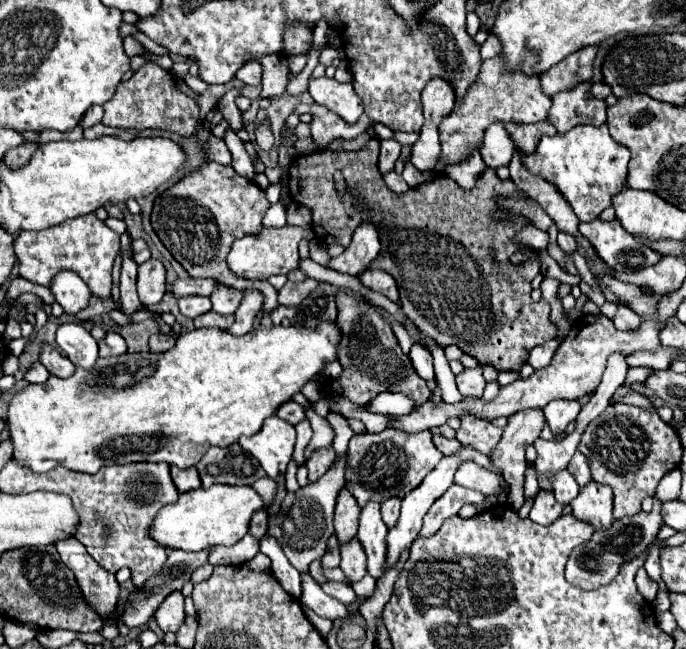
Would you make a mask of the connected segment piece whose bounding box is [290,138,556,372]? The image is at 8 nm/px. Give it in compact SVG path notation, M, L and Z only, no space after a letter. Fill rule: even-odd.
M372 138L366 142L362 150L356 152L322 150L322 152L296 156L290 164L290 196L294 202L306 206L312 212L312 224L316 228L326 228L326 234L334 236L336 242L344 248L348 248L358 224L372 222L378 228L382 250L368 268L380 268L396 280L404 314L436 344L440 346L456 344L464 354L476 358L480 366L492 364L498 372L510 372L522 368L534 346L540 346L556 336L556 326L550 322L550 304L544 300L534 302L530 298L532 288L528 280L532 280L538 274L540 264L536 260L528 260L522 266L514 266L510 262L496 264L490 254L490 252L528 250L526 246L516 246L512 238L518 234L520 228L530 224L530 220L524 216L512 216L514 218L512 222L500 222L490 218L490 214L498 210L494 196L526 198L526 194L520 192L512 180L500 180L496 176L496 170L486 168L484 174L478 178L476 186L468 192L464 192L448 176L438 174L420 188L408 190L398 196L386 188L384 178L378 172L378 140ZM336 170L342 172L346 182L346 192L342 192L340 196L334 186L334 174L332 174ZM504 298L516 298L522 302L522 308L518 310L514 320L510 320L502 312Z

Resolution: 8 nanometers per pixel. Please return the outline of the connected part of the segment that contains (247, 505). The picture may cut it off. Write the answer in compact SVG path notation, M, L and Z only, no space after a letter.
M216 484L208 490L190 490L180 494L176 504L168 504L156 514L150 536L158 544L164 544L164 548L178 548L186 552L200 552L212 546L232 546L248 532L248 522L260 508L264 508L264 502L250 486Z

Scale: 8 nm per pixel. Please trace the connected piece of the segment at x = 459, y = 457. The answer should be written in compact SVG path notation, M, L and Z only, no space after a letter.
M462 446L460 452L456 452L456 454L452 454L452 456L444 456L444 458L436 464L436 468L422 480L422 484L420 484L416 490L412 490L410 494L406 494L406 498L402 500L400 520L398 520L398 524L388 532L388 562L386 562L386 568L390 568L392 564L396 564L400 552L406 550L406 548L416 540L416 536L418 536L418 532L420 532L420 528L422 528L422 518L424 518L424 514L430 510L430 506L436 502L436 498L440 498L440 496L454 484L454 472L458 470L458 466L460 466L464 460L474 460L476 464L482 464L482 466L488 466L488 464L490 464L488 456L484 456L482 452L476 452L476 450L470 448L470 446Z

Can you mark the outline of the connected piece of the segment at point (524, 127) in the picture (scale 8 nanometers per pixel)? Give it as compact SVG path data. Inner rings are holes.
M548 120L536 122L536 124L506 124L506 132L514 142L514 148L520 154L532 154L536 150L536 144L540 142L540 136L552 136L556 134L556 128Z

